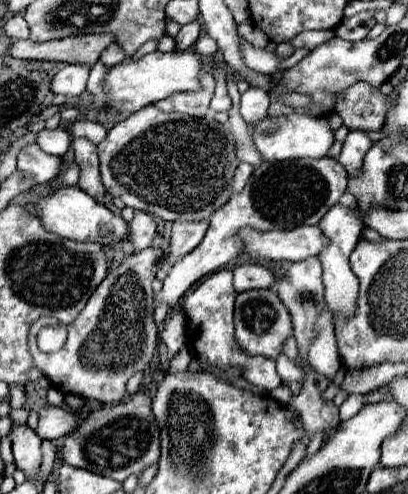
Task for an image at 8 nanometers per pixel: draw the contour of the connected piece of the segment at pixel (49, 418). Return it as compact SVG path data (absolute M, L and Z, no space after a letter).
M44 407L38 411L38 427L36 435L40 439L60 439L68 433L72 433L78 425L78 415L64 407Z

